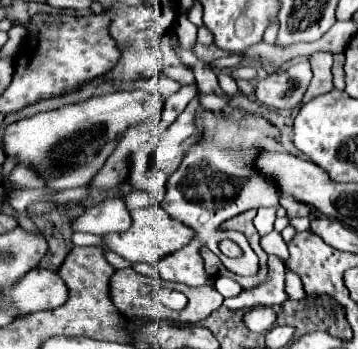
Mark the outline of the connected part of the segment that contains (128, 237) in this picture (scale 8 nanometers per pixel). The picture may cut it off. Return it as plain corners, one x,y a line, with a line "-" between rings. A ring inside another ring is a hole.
151,206
151,208
141,208
141,210
131,210
131,228
127,232
119,234
107,234
103,236
103,244
107,250
119,254
121,258
129,262
147,262
147,264
157,264
163,256
169,256
171,252
183,248
191,238
193,232
185,224
173,220
161,206

